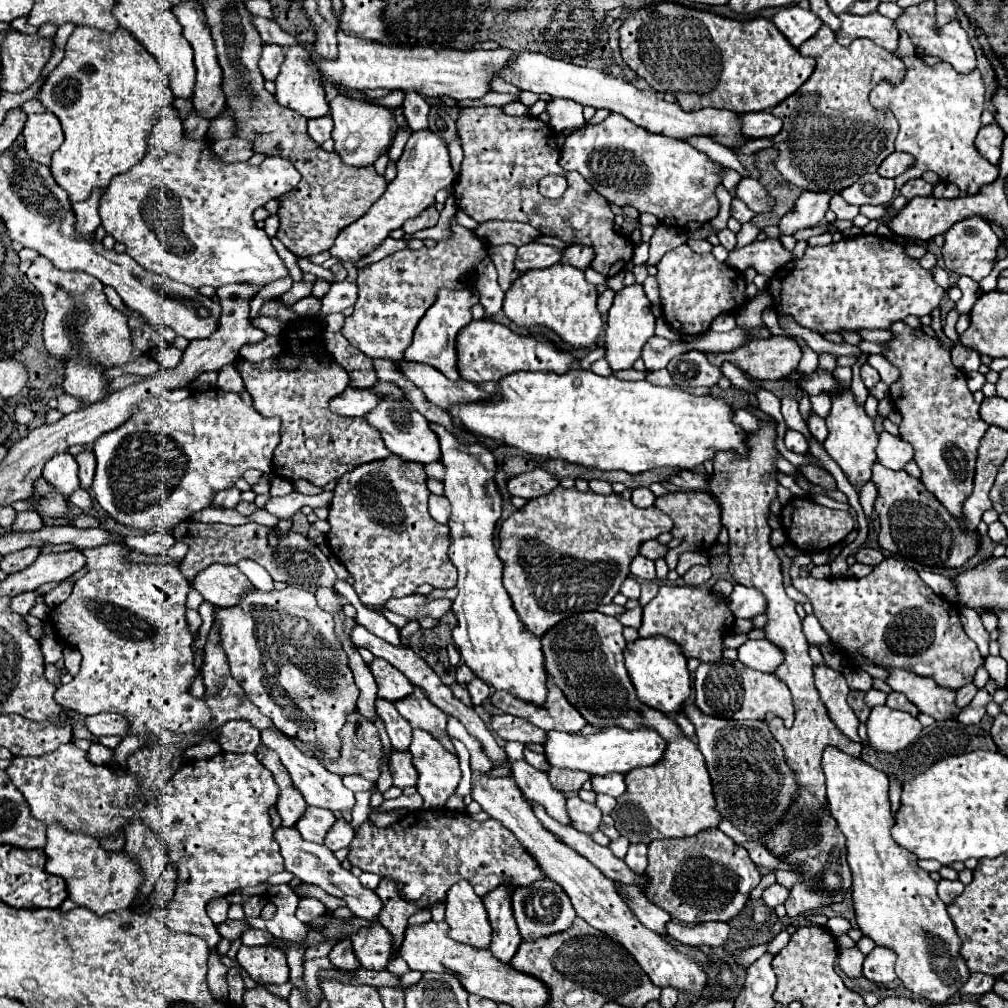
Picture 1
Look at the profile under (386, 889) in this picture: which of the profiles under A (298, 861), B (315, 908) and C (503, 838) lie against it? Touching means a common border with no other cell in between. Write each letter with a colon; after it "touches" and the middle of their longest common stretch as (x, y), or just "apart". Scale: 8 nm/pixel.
A: touches (382, 903)
B: apart
C: touches (391, 881)

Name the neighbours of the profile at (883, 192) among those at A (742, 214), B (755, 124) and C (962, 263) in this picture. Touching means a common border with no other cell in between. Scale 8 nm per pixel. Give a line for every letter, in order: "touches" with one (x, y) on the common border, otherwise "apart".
A: apart
B: apart
C: apart

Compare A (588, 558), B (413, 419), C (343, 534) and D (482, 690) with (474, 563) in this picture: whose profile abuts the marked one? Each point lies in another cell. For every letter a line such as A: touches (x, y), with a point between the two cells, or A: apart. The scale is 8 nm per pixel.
A: touches (511, 599)
B: touches (438, 439)
C: touches (449, 557)
D: touches (483, 681)

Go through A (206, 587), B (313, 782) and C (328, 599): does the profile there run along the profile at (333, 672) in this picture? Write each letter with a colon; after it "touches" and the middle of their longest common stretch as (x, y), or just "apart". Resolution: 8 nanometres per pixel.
A: touches (238, 604)
B: touches (309, 756)
C: touches (321, 607)

